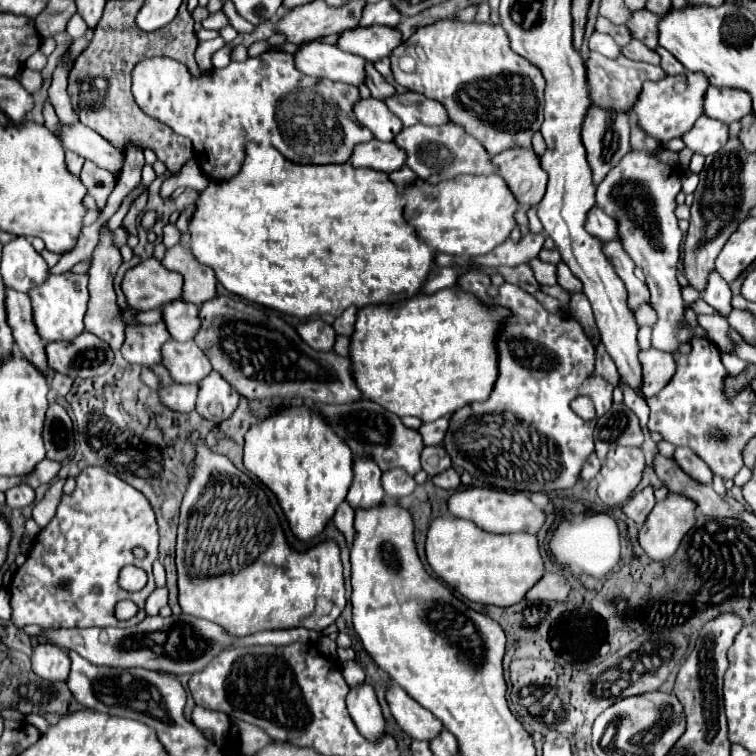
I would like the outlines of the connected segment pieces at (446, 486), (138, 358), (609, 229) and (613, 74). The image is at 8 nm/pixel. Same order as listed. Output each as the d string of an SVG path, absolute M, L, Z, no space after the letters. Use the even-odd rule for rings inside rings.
M449 468L449 470L445 470L445 472L437 474L437 476L433 476L433 478L431 478L431 482L433 482L435 486L443 488L443 490L457 490L457 488L461 486L459 474L457 474L453 468Z
M165 324L153 326L127 326L125 342L121 346L121 354L131 364L151 366L161 364L161 346L169 340L169 332Z
M593 206L589 210L585 228L587 228L589 234L593 234L595 238L599 238L601 242L609 242L609 240L615 240L617 238L617 222L611 216L607 216L597 206Z
M597 52L589 54L589 58L585 60L585 68L587 68L587 84L589 84L591 106L597 104L597 108L605 108L607 112L631 112L633 98L639 96L639 92L643 88L643 82L661 80L665 76L661 66L635 62L635 60L629 60L625 56L605 58Z

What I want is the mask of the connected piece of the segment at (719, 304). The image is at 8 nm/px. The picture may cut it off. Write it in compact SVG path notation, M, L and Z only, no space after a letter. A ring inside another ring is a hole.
M713 270L707 278L707 286L703 292L703 300L717 308L721 316L727 316L731 312L731 290L729 284Z

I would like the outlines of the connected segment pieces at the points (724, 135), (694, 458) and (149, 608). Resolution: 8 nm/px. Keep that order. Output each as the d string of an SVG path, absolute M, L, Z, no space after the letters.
M701 116L695 126L683 136L687 148L697 154L709 156L723 148L729 140L729 126L721 124L721 120L713 120L709 116Z
M675 448L673 458L697 482L703 482L703 484L709 484L711 482L711 476L713 474L711 474L709 466L693 450L689 450L689 448Z
M155 588L153 594L147 598L145 602L145 612L147 616L153 616L153 614L159 614L159 610L167 604L167 588Z

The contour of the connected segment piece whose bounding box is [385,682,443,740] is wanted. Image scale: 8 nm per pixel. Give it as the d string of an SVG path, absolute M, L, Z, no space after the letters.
M387 684L385 700L389 704L391 716L407 736L415 740L431 740L443 730L441 722L433 718L431 712L425 710L421 704L413 702L403 688L397 688L397 684Z

